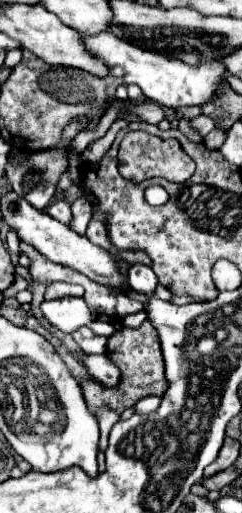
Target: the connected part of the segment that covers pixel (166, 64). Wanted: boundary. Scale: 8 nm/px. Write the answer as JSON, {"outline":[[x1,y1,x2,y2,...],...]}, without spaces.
{"outline":[[78,32,86,50,102,60,108,68,108,78,122,78,124,84,138,84,142,88,142,94,166,108,178,108,178,106,192,106,192,104,204,104,216,94,216,88,224,82,224,64,202,64,202,66,188,66,180,60,166,58,160,54,154,54,150,50,138,48,130,44,128,40,122,40,110,32,98,32,98,34,84,34]]}

